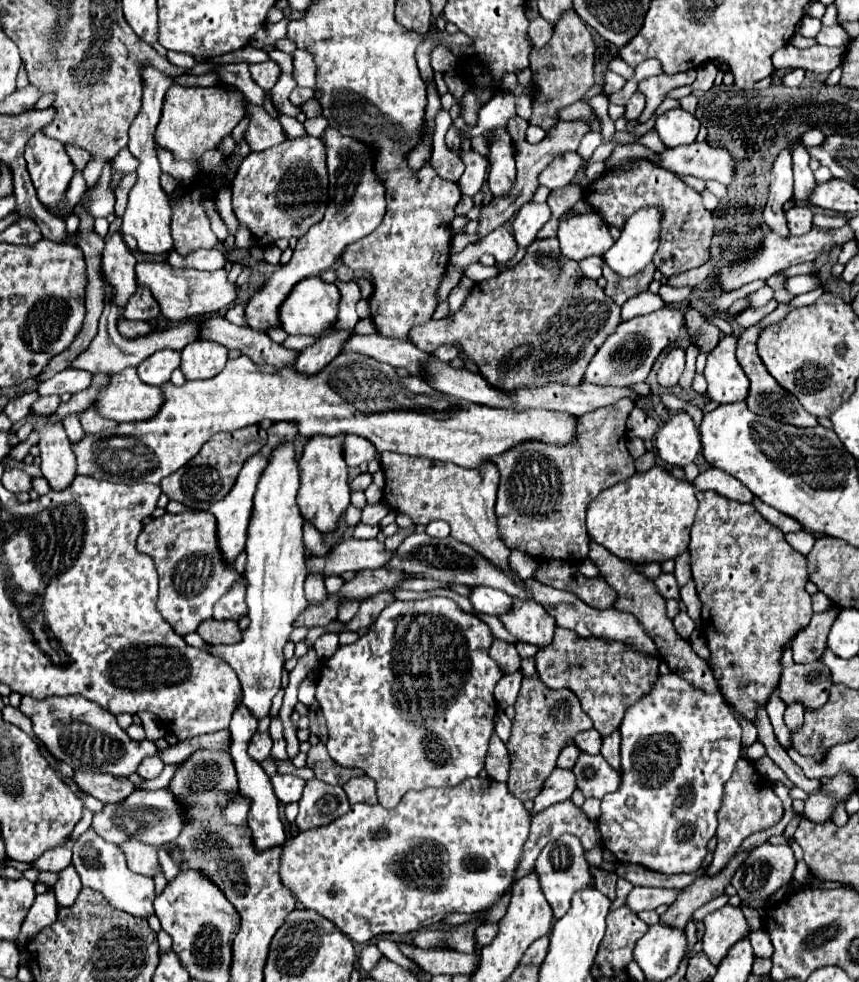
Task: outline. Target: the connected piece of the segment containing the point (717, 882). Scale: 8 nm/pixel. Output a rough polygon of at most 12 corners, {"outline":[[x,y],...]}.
{"outline":[[737,851],[719,875],[701,875],[661,915],[685,927],[691,915],[723,895],[749,851]]}

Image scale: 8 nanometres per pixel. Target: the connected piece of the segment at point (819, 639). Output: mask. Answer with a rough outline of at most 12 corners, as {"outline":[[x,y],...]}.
{"outline":[[837,611],[813,615],[791,643],[795,663],[817,661]]}

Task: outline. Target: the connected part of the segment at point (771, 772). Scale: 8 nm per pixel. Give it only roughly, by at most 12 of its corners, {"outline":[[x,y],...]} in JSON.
{"outline":[[771,757],[755,761],[757,773],[763,779],[783,781],[789,789],[793,783],[771,761]]}

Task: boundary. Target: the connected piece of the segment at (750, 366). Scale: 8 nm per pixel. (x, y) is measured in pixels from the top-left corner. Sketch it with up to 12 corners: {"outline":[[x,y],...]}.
{"outline":[[761,327],[745,329],[737,361],[751,381],[747,407],[795,427],[815,427],[807,413],[769,375],[755,347]]}

